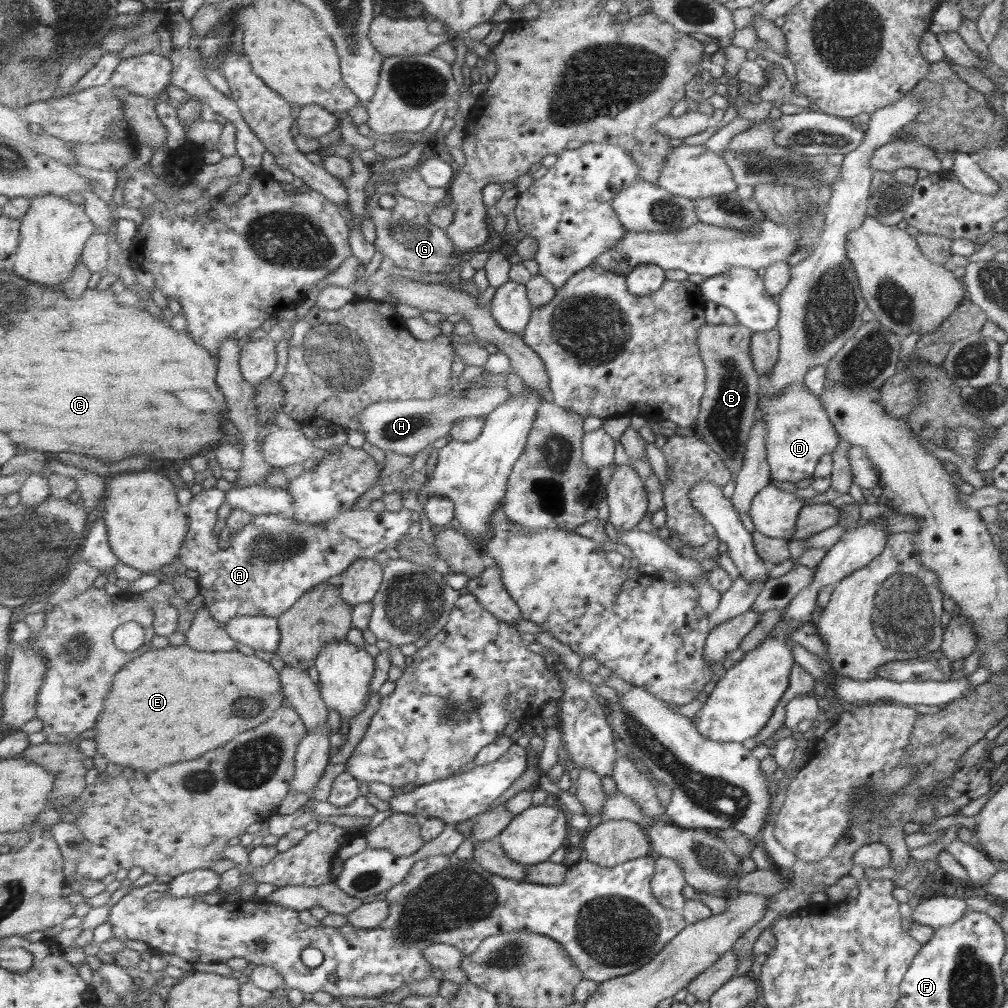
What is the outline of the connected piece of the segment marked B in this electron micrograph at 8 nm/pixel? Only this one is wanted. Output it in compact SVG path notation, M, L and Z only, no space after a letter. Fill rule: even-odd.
M704 323L700 330L702 360L705 366L705 394L702 399L701 418L696 432L713 447L735 474L744 466L746 441L756 423L759 402L759 373L753 365L750 349L751 329L737 324L711 325Z

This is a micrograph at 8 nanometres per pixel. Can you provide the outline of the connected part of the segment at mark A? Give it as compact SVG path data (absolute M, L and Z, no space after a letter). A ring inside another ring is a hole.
M216 487L203 490L192 498L188 509L191 529L180 554L180 560L187 568L200 573L198 584L200 593L205 598L204 605L224 627L233 618L242 615L264 615L279 619L312 587L338 578L359 558L374 558L378 552L382 552L386 548L396 548L412 528L410 516L413 511L410 509L404 509L400 512L392 512L391 510L375 512L371 508L352 509L321 525L301 523L292 514L283 516L274 513L255 516L252 524L248 524L241 531L232 533L229 546L222 548L220 546L222 538L216 534L216 522L218 522L219 505L226 501L227 492Z

